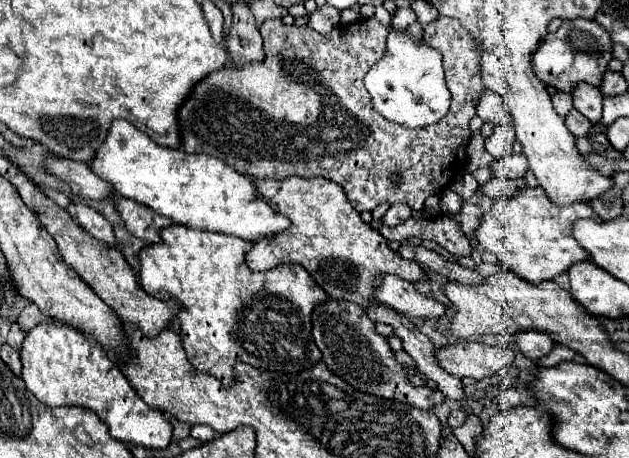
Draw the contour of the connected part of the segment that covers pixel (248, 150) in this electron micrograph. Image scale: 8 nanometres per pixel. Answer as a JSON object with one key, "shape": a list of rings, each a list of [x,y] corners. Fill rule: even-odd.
{"shape":[[[440,17],[436,25],[438,29],[454,29],[454,53],[444,53],[442,57],[452,105],[446,117],[434,125],[408,129],[398,123],[390,123],[388,119],[380,119],[374,111],[372,99],[364,89],[364,75],[378,59],[384,57],[388,29],[380,25],[378,19],[358,19],[352,25],[334,27],[326,35],[312,31],[310,27],[284,25],[280,19],[268,19],[259,29],[266,59],[260,63],[248,63],[248,67],[242,69],[224,67],[214,71],[196,85],[188,101],[180,107],[182,151],[216,155],[252,179],[278,181],[292,175],[332,179],[346,191],[358,213],[372,211],[384,201],[402,201],[408,203],[412,211],[420,211],[430,195],[444,191],[466,167],[466,147],[472,139],[468,123],[476,115],[480,93],[486,89],[480,79],[480,51],[472,35],[450,17]],[[290,125],[298,127],[302,133],[290,133]],[[392,171],[398,171],[402,177],[398,187],[394,187],[388,179]]]}

